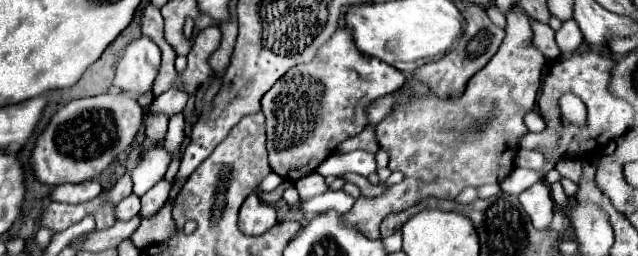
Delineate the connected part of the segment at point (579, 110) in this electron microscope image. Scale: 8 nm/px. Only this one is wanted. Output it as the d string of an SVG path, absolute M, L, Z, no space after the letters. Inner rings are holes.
M564 94L558 104L560 104L560 112L562 112L564 122L568 122L572 126L585 126L587 109L580 98L576 98L574 94Z

